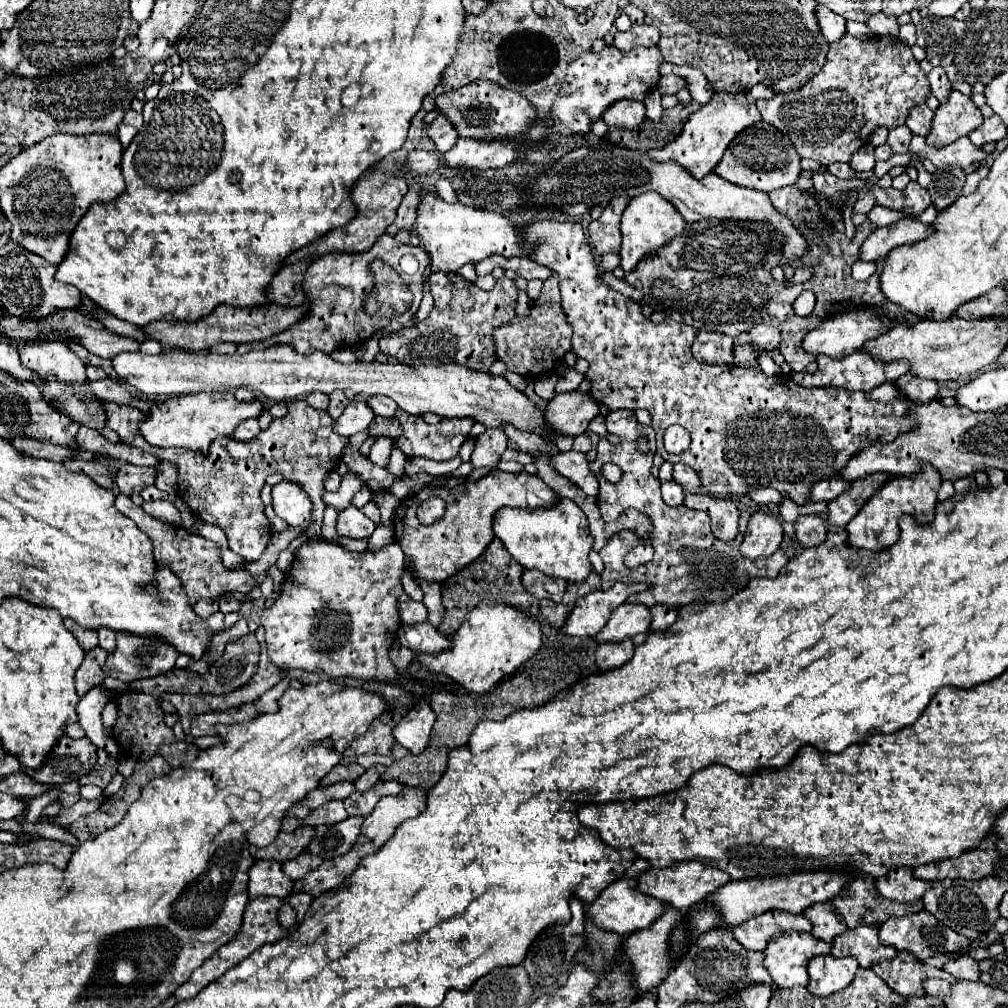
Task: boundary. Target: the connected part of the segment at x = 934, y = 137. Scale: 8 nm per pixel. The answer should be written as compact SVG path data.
M950 91L950 101L940 105L936 109L932 131L926 137L928 145L944 147L954 143L956 139L968 135L970 131L978 129L982 125L982 113L972 103L968 95L962 95L960 91Z

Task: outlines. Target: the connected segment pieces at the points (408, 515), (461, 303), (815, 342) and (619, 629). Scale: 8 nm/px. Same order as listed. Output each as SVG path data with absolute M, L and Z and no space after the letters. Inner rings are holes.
M492 471L478 481L468 481L456 487L442 487L432 489L424 487L420 493L410 495L400 501L400 507L394 515L394 531L396 541L400 543L404 555L414 565L414 575L428 579L428 581L444 581L456 571L464 569L472 563L488 543L494 539L492 521L498 509L502 507L524 507L524 509L538 509L538 507L554 507L558 503L556 493L542 481L538 475L522 473L504 473ZM430 497L440 497L446 503L446 513L440 521L432 525L422 525L416 517L416 509Z
M432 273L430 275L430 293L434 297L434 309L432 313L426 317L426 321L420 321L418 325L410 327L410 329L402 329L390 335L384 335L380 339L380 351L386 351L388 357L394 357L400 363L408 363L410 367L418 367L418 365L436 365L436 361L440 363L458 363L464 365L472 371L488 371L488 367L496 361L494 355L494 341L492 341L492 331L496 327L500 327L502 323L512 321L514 307L516 307L516 283L512 279L502 277L500 281L496 281L496 287L492 291L482 291L478 289L474 283L466 281L464 277L456 275L456 273Z
M852 309L852 311L840 311L838 315L826 319L822 323L822 327L806 333L804 339L804 349L812 355L828 355L834 359L842 359L854 351L860 351L860 347L864 347L864 343L868 343L868 339L876 339L876 335L882 335L884 331L888 331L888 325L884 325L880 321L880 317L870 311L870 309Z
M624 603L616 607L610 621L604 625L604 629L594 637L598 643L602 641L622 641L626 637L634 637L638 633L650 631L650 609L646 605L636 603Z

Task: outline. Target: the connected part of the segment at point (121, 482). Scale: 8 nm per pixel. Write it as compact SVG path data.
M124 463L124 465L118 469L116 483L118 483L120 493L132 495L132 493L140 493L144 487L154 485L156 475L158 475L156 467L138 467L138 465L128 465L128 463Z

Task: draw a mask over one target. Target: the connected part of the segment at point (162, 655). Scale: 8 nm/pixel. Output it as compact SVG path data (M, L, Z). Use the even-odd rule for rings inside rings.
M120 633L116 637L118 645L114 655L110 653L104 665L104 673L108 677L120 681L136 681L162 675L174 667L178 657L174 647L168 647L160 639L136 637L130 633Z

